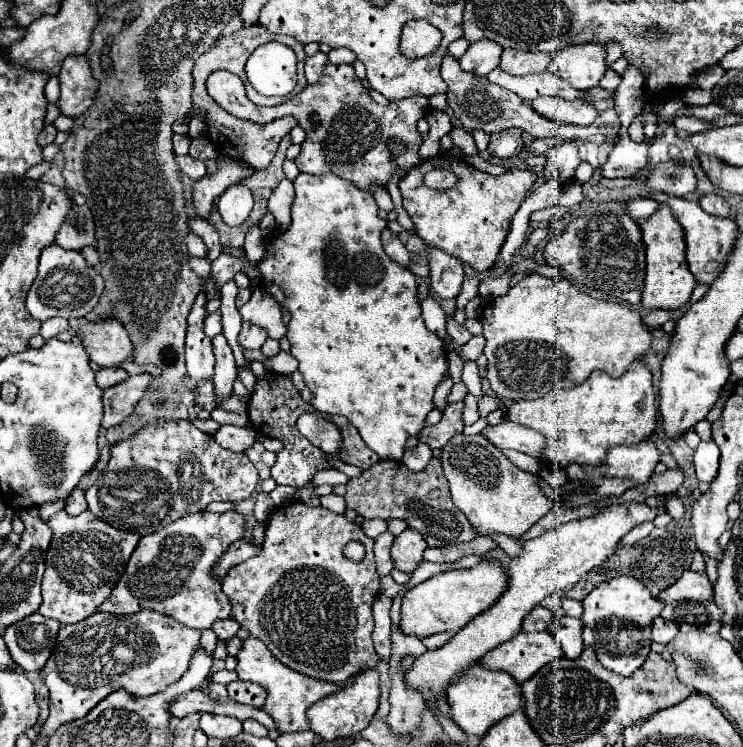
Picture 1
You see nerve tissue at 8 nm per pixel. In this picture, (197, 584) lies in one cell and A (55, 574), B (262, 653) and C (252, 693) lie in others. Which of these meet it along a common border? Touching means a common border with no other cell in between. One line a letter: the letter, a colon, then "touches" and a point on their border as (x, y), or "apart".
A: touches (121, 575)
B: apart
C: apart

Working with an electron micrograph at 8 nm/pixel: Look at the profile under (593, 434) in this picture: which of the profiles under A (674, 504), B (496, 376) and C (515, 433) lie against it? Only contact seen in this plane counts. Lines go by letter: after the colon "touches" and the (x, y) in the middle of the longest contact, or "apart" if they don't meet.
A: apart
B: touches (582, 382)
C: touches (532, 429)

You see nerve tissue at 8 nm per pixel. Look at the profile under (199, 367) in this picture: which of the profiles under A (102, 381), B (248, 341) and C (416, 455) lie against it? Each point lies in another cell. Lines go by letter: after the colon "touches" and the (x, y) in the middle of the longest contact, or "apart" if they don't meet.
A: apart
B: apart
C: apart

